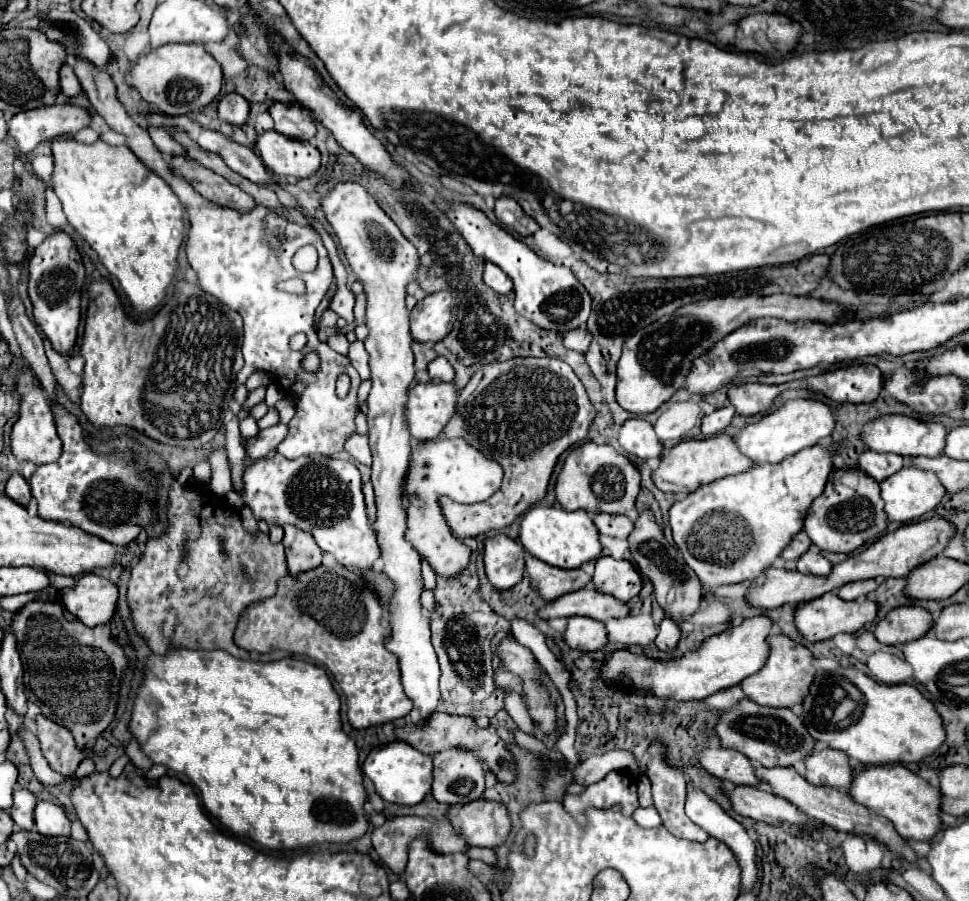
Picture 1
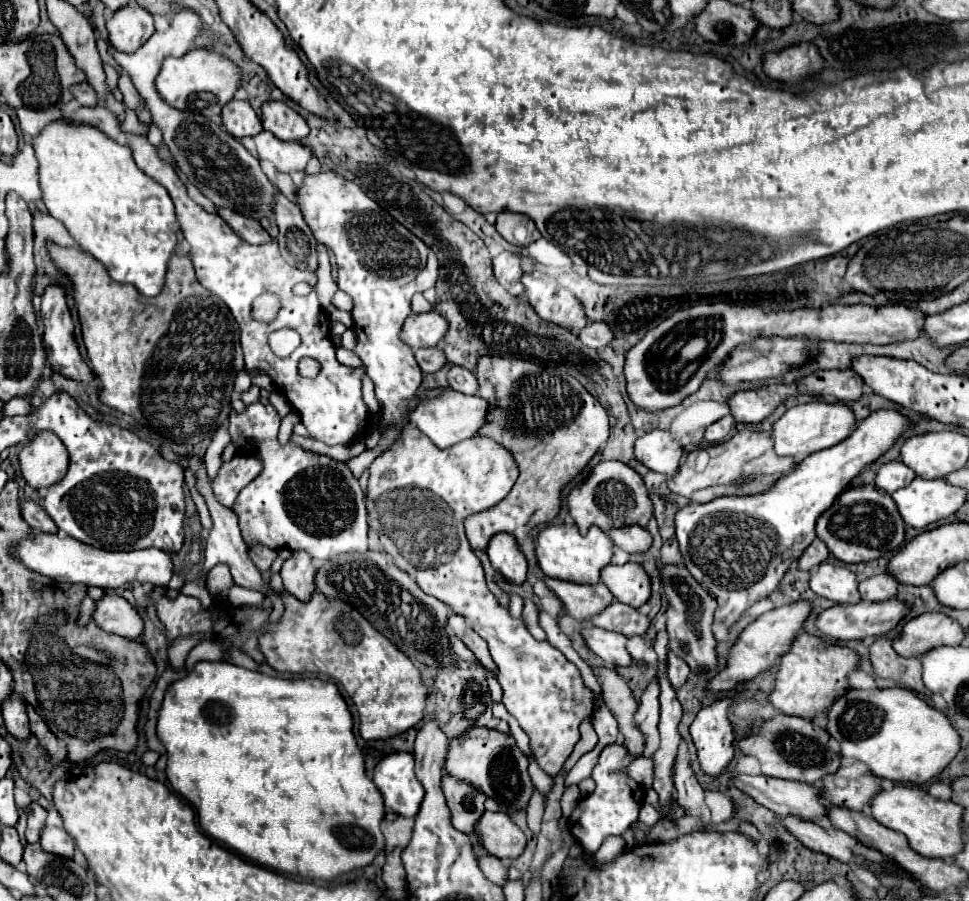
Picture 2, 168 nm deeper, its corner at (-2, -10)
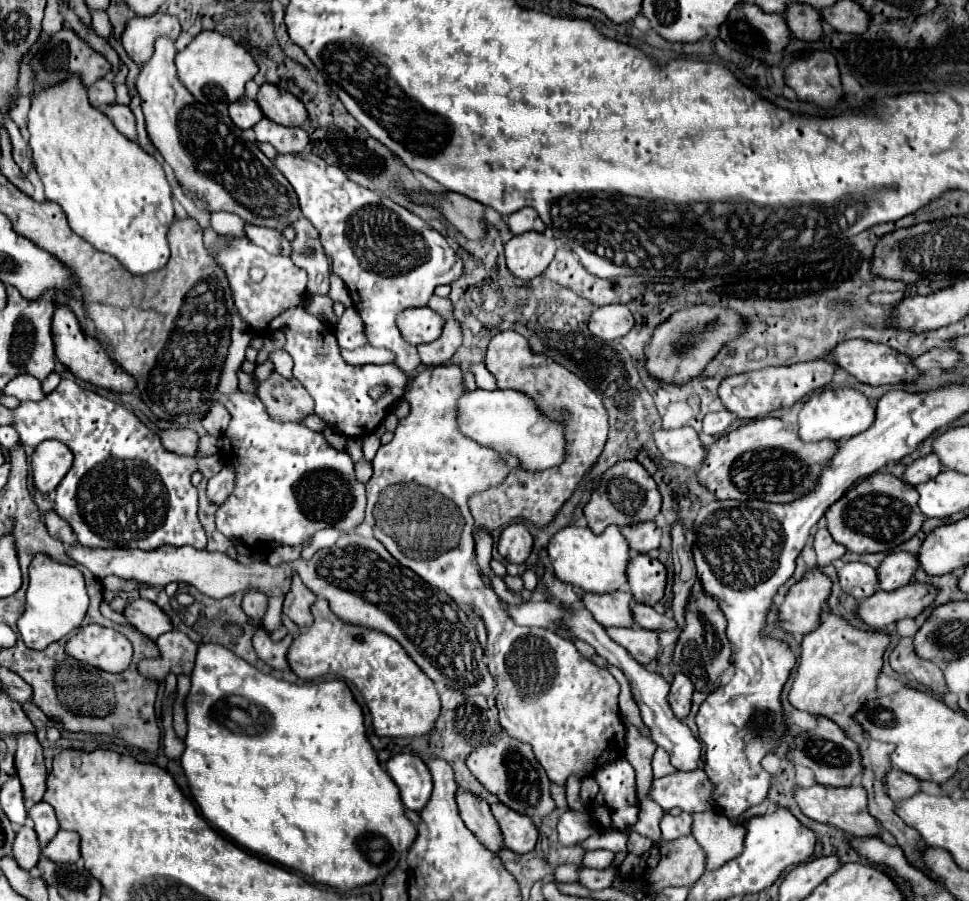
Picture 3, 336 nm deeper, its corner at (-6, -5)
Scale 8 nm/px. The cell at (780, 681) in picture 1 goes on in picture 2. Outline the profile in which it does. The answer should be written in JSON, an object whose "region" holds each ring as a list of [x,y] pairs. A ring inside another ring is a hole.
{"region":[[[801,631],[791,649],[781,657],[775,687],[769,693],[769,703],[781,713],[795,717],[813,717],[815,713],[827,711],[835,697],[843,695],[849,689],[847,673],[857,669],[857,665],[857,655],[851,649],[825,643],[823,639]]]}

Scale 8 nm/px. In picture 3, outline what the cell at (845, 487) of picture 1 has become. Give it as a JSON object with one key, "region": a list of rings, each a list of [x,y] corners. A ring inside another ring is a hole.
{"region":[[[877,472],[859,484],[855,488],[847,490],[843,498],[839,498],[827,512],[827,528],[835,542],[843,544],[849,552],[891,552],[895,550],[895,532],[897,532],[897,546],[913,538],[921,524],[923,524],[923,512],[917,506],[919,494],[915,486],[907,486],[901,478],[895,478],[891,474]]]}

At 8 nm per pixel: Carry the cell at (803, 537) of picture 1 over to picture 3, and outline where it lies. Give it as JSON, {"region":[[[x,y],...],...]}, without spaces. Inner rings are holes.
{"region":[[[827,528],[817,530],[817,534],[815,534],[815,538],[813,538],[813,548],[815,548],[815,552],[817,552],[817,566],[827,566],[827,564],[831,564],[833,560],[841,558],[841,556],[847,552],[845,546],[839,546],[839,544],[831,538],[831,534],[829,534]]]}

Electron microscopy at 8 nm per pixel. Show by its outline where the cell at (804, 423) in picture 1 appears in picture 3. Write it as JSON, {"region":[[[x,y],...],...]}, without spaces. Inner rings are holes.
{"region":[[[837,388],[837,390],[817,390],[799,412],[799,436],[805,442],[817,440],[847,440],[863,430],[867,430],[875,422],[875,406],[869,398],[853,388]]]}

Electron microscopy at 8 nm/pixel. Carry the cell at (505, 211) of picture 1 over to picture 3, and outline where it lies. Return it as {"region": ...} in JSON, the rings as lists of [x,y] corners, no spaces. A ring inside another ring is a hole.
{"region":[[[523,208],[523,210],[513,212],[507,218],[507,226],[513,234],[525,234],[529,230],[533,230],[533,232],[543,232],[545,230],[543,220],[539,218],[539,214],[533,208]]]}

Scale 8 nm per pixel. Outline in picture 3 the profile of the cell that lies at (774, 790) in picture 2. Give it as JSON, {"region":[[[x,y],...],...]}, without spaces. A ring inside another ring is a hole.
{"region":[[[811,786],[811,788],[797,788],[797,804],[801,806],[803,814],[825,824],[833,824],[853,836],[879,836],[881,828],[879,822],[867,810],[867,792],[863,786],[851,788],[831,788],[831,786]]]}

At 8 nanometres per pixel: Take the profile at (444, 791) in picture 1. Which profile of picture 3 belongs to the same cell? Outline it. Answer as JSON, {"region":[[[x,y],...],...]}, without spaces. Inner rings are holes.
{"region":[[[457,790],[457,804],[465,826],[475,834],[475,838],[483,842],[487,850],[491,850],[493,854],[499,854],[499,850],[503,848],[503,836],[501,836],[499,824],[495,822],[489,810],[489,804],[483,802],[481,798],[471,796],[465,790]]]}

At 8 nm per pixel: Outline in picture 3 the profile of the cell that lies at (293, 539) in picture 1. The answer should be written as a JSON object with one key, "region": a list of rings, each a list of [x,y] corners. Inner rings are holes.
{"region":[[[295,576],[291,590],[283,602],[283,614],[291,618],[299,628],[307,628],[311,626],[311,606],[315,604],[315,600],[317,596]]]}

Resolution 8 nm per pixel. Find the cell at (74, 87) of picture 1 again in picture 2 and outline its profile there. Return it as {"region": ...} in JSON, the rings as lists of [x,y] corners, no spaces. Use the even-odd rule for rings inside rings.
{"region":[[[85,81],[75,85],[75,87],[71,87],[71,93],[79,101],[79,105],[85,105],[85,107],[95,107],[97,105],[97,95],[95,95],[93,87],[89,83],[85,83]]]}

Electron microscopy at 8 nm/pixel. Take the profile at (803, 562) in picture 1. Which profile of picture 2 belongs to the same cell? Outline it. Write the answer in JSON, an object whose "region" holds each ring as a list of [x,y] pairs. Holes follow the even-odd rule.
{"region":[[[821,563],[819,567],[811,569],[809,585],[817,595],[831,599],[835,603],[859,603],[861,601],[855,573],[851,573],[845,567]]]}

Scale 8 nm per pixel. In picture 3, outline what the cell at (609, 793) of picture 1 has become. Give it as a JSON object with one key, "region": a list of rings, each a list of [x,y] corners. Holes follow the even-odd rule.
{"region":[[[617,758],[595,770],[593,776],[599,784],[599,796],[595,800],[593,818],[615,830],[625,830],[627,824],[637,822],[639,802],[635,794],[635,770],[625,758]]]}

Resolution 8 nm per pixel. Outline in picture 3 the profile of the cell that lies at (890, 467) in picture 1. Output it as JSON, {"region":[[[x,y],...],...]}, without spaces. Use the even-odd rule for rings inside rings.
{"region":[[[929,454],[929,456],[925,456],[925,458],[915,460],[911,466],[907,466],[903,480],[905,480],[907,484],[917,486],[917,484],[929,482],[929,480],[935,478],[941,470],[943,470],[943,464],[939,464],[939,458],[935,458],[933,454]]]}

